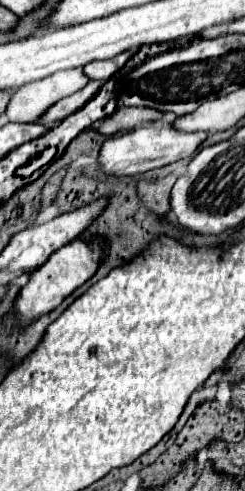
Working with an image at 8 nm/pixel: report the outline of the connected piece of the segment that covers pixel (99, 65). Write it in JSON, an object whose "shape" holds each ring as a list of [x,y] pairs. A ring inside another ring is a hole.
{"shape":[[[133,49],[133,51],[123,51],[121,55],[115,55],[113,59],[89,63],[89,65],[85,65],[85,75],[87,75],[89,79],[107,81],[107,79],[113,77],[117,71],[121,71],[121,67],[125,67],[125,63],[127,63],[133,55],[135,55],[135,49]]]}

